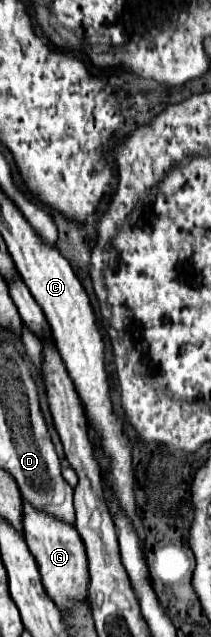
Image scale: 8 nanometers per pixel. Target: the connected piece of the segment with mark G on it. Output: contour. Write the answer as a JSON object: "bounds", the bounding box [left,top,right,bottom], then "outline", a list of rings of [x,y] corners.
{"bounds":[23,499,87,611],"outline":[[[23,499],[23,531],[25,541],[39,563],[43,587],[47,587],[47,595],[51,595],[55,605],[63,611],[63,607],[67,609],[67,603],[71,603],[71,599],[79,599],[79,595],[87,597],[87,555],[81,535],[75,531],[75,527],[69,523],[61,523],[61,519],[53,519],[53,515],[47,515],[47,511],[39,511],[35,505]]]}

